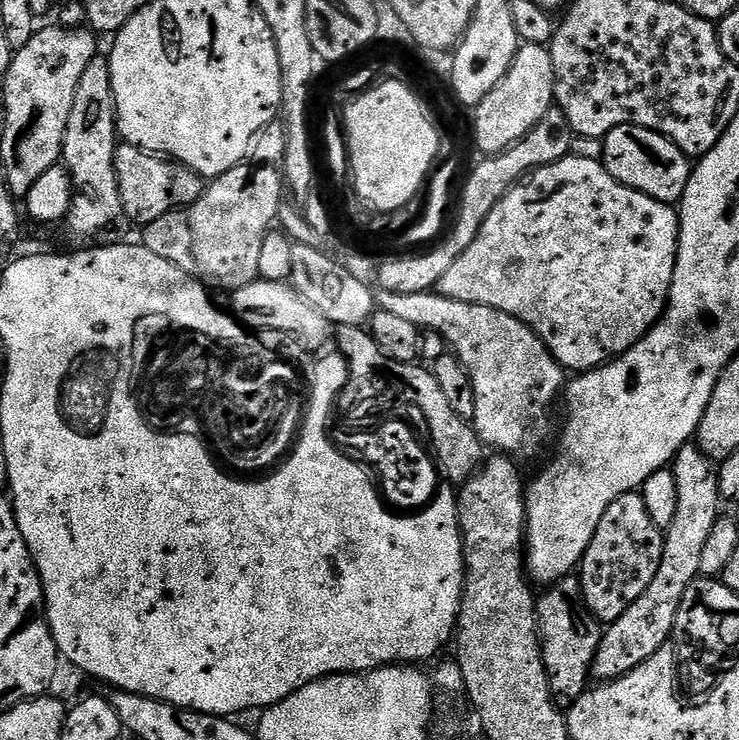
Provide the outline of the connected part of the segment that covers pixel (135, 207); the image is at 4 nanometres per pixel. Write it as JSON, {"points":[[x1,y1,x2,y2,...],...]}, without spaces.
{"points":[[117,143,114,154,114,170,118,178,118,194,122,198,124,213,133,225,143,226,158,222,167,212,187,208,204,193,205,177,190,170,185,164,178,164,171,158,143,152,132,144]]}

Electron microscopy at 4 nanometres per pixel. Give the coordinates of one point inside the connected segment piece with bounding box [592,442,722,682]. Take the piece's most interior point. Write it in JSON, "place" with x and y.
{"place":[648,623]}

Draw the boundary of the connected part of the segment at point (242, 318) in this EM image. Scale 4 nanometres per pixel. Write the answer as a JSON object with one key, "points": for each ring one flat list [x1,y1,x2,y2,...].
{"points":[[257,278,251,280,249,284,243,284,242,287,235,289,231,296,231,311,236,319,249,329,288,332,300,344,309,349,320,347,323,349,325,347,323,344,330,340,328,319,309,300,302,298,302,294,298,294,291,283,270,282]]}

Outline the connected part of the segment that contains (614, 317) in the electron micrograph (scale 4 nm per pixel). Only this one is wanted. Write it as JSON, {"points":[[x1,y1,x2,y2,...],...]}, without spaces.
{"points":[[576,155,563,156,558,162,535,169,520,183,513,184,512,189,498,202,498,206,490,210,486,222,482,222,482,230,478,230,478,238,474,238,474,242,466,246,458,262,454,262,454,266,450,266,446,274,442,274,438,285,441,296,449,296,458,302,490,306,494,310,502,310,518,318,548,347,548,353,560,363,560,367,572,374,589,372,591,368,600,368,609,360,616,359,636,345,659,322,664,309,668,306,668,295,674,282,674,266,680,241,680,214,673,205,658,202,618,182,599,159,591,160,588,156]]}

